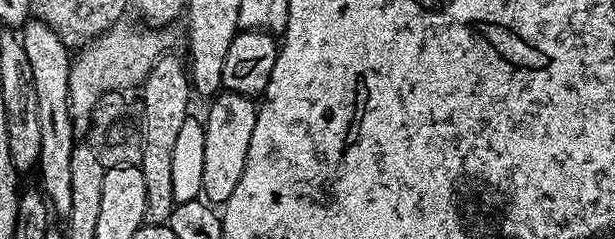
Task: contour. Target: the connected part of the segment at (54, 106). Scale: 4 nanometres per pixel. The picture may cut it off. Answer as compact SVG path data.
M37 20L27 21L21 27L20 37L28 65L32 67L32 85L36 87L36 113L40 119L40 156L36 174L42 177L40 190L53 213L65 216L72 208L72 152L76 145L74 120L70 113L72 52L48 24Z

